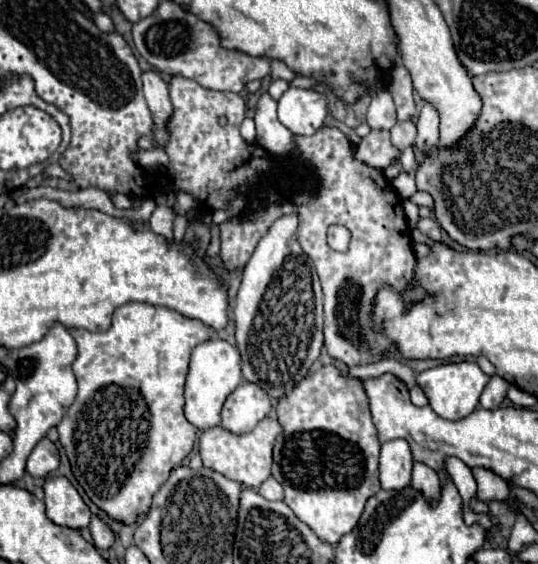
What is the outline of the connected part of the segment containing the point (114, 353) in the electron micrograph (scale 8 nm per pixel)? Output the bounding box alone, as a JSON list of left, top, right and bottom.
[57,303,213,525]

